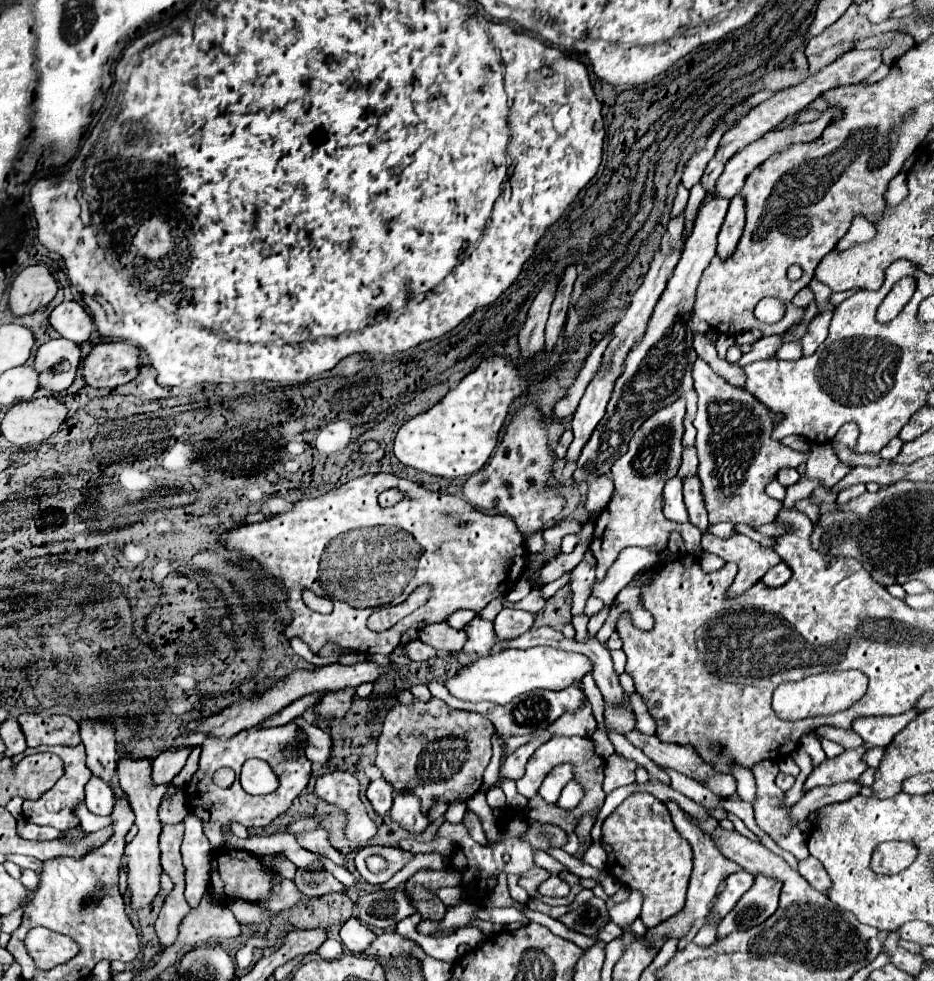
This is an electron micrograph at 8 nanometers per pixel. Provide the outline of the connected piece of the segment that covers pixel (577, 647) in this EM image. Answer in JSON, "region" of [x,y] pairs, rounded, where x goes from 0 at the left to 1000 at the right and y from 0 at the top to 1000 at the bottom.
{"region":[[[638,648],[627,650],[627,654],[617,654],[617,652],[602,652],[602,654],[589,654],[589,659],[593,661],[602,661],[602,663],[610,663],[610,665],[621,665],[627,667],[634,675],[636,675],[636,693],[647,709],[649,718],[655,720],[664,720],[670,718],[670,707],[662,695],[662,689],[657,685],[655,679],[655,671],[653,665],[638,652]]]}

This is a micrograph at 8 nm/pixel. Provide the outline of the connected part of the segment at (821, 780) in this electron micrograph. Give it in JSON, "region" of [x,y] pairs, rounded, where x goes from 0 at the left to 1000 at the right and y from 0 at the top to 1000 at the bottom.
{"region":[[[921,760],[921,767],[914,765],[904,765],[899,771],[895,773],[884,773],[876,783],[872,783],[872,787],[865,791],[865,795],[861,797],[861,807],[874,803],[874,801],[882,801],[882,799],[897,799],[904,795],[919,795],[919,791],[927,785],[927,779],[923,777],[923,771],[927,769],[927,765]]]}

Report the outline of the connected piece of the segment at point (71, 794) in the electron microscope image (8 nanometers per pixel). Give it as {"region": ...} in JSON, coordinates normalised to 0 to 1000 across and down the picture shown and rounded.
{"region":[[[84,758],[84,760],[41,760],[41,762],[32,762],[13,773],[14,780],[20,778],[25,773],[43,769],[43,767],[54,767],[54,769],[60,769],[66,773],[69,777],[69,791],[60,797],[60,801],[56,805],[51,805],[43,815],[28,815],[26,818],[26,824],[24,824],[24,830],[28,836],[32,836],[34,840],[41,840],[41,842],[58,842],[62,846],[75,846],[75,844],[81,844],[86,840],[86,836],[81,834],[79,826],[84,822],[86,815],[90,815],[90,801],[92,797],[96,795],[96,785],[92,783],[92,773],[90,773],[90,760]]]}

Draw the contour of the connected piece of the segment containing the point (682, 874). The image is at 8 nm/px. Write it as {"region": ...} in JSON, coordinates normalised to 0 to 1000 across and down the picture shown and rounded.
{"region":[[[681,807],[672,811],[645,840],[645,864],[651,871],[649,889],[657,893],[666,903],[687,909],[687,930],[683,936],[694,948],[728,930],[728,926],[732,924],[737,897],[741,889],[741,864],[719,842],[719,832],[715,830],[711,818],[702,815],[694,807]]]}

